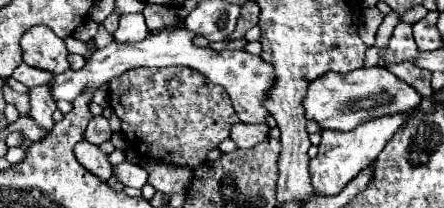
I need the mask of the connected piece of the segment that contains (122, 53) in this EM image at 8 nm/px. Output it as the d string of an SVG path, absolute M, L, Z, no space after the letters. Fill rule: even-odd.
M188 29L150 33L144 41L134 43L134 45L112 41L108 47L96 49L92 55L92 61L88 61L84 65L84 69L78 69L78 71L68 69L62 75L58 75L52 81L52 97L56 101L60 101L60 99L74 101L84 89L88 89L88 87L98 89L100 85L108 83L110 79L120 77L128 69L170 67L170 65L186 65L190 69L200 71L204 77L212 79L214 83L222 85L228 91L228 95L234 103L234 111L242 123L264 123L264 119L270 115L260 105L260 101L264 101L264 93L268 93L268 89L272 87L272 65L268 65L266 61L260 61L258 55L250 55L246 51L220 51L220 53L216 53L210 47L204 47L204 49L196 47L194 43L190 43Z

